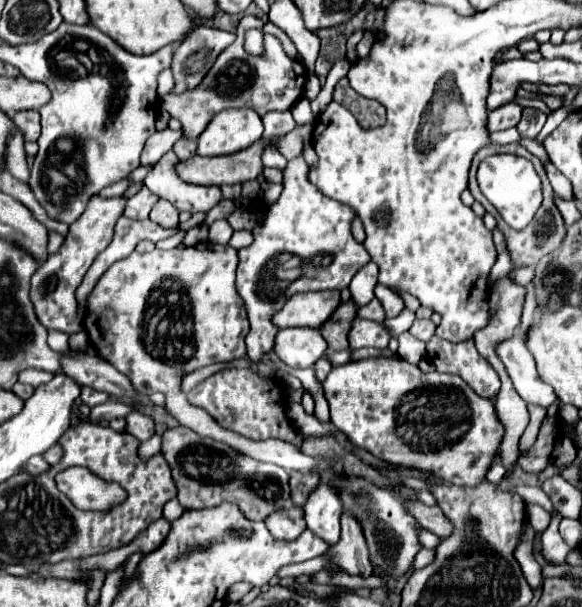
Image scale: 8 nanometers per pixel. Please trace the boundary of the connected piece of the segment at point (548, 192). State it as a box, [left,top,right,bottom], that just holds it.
[468,142,566,268]

